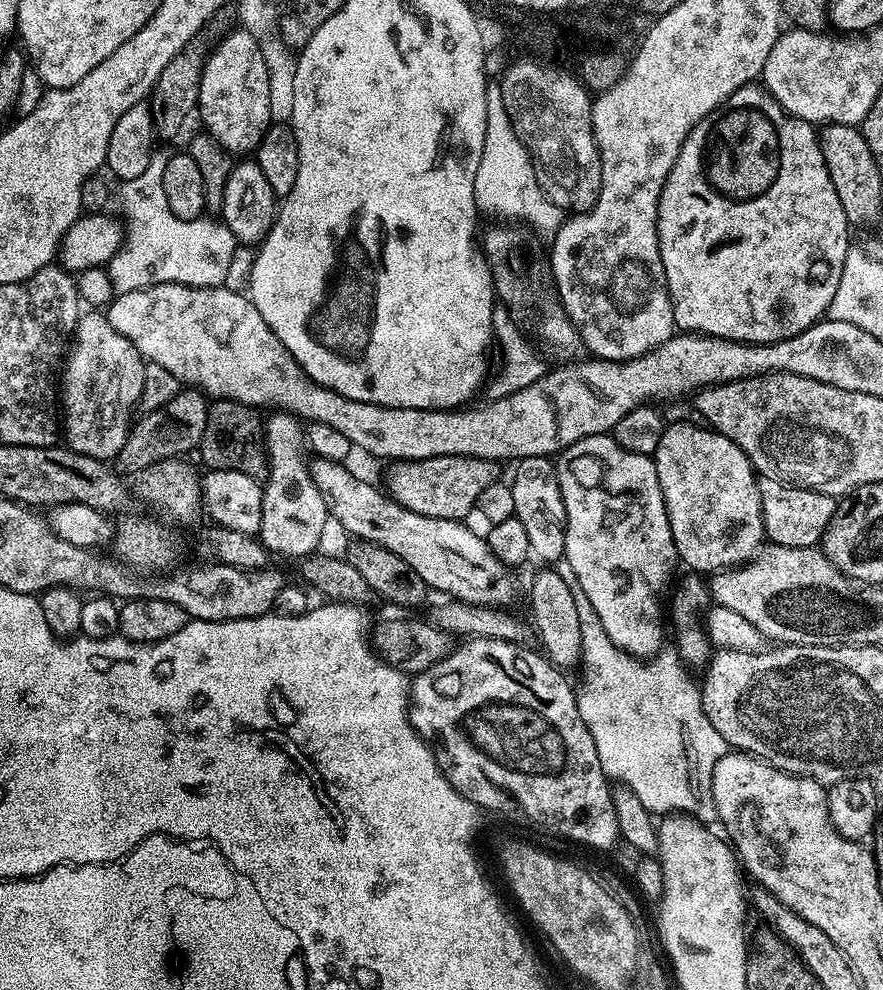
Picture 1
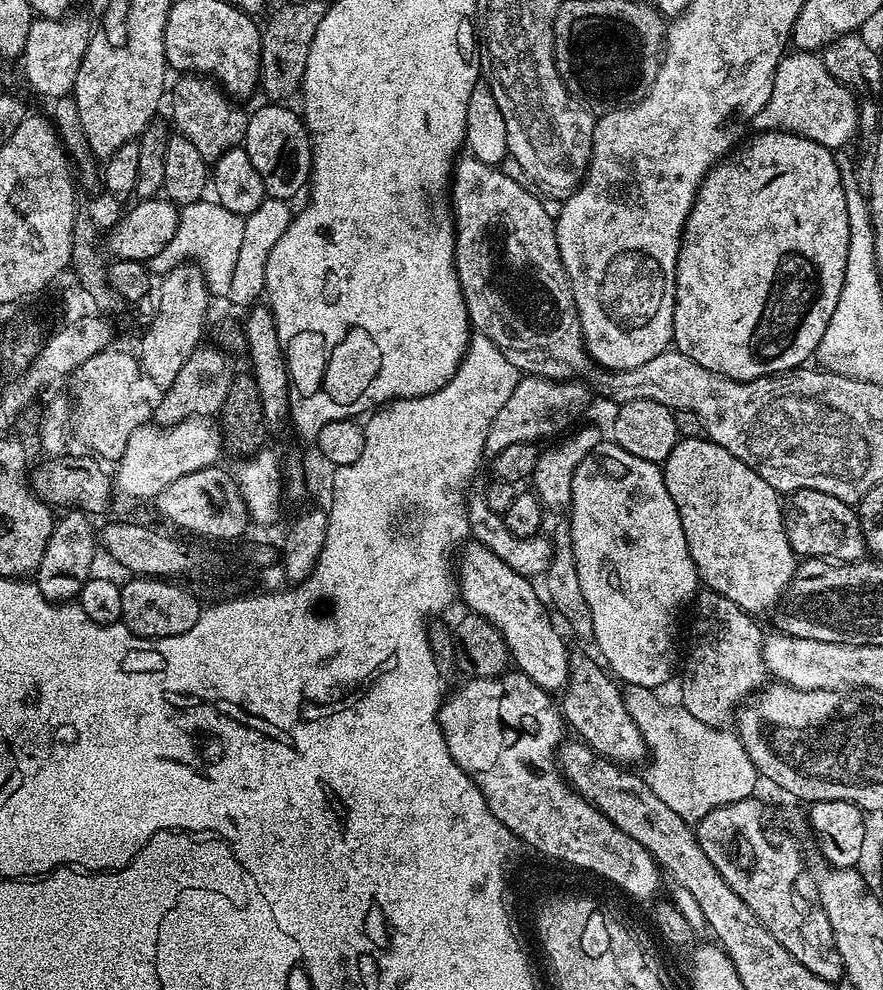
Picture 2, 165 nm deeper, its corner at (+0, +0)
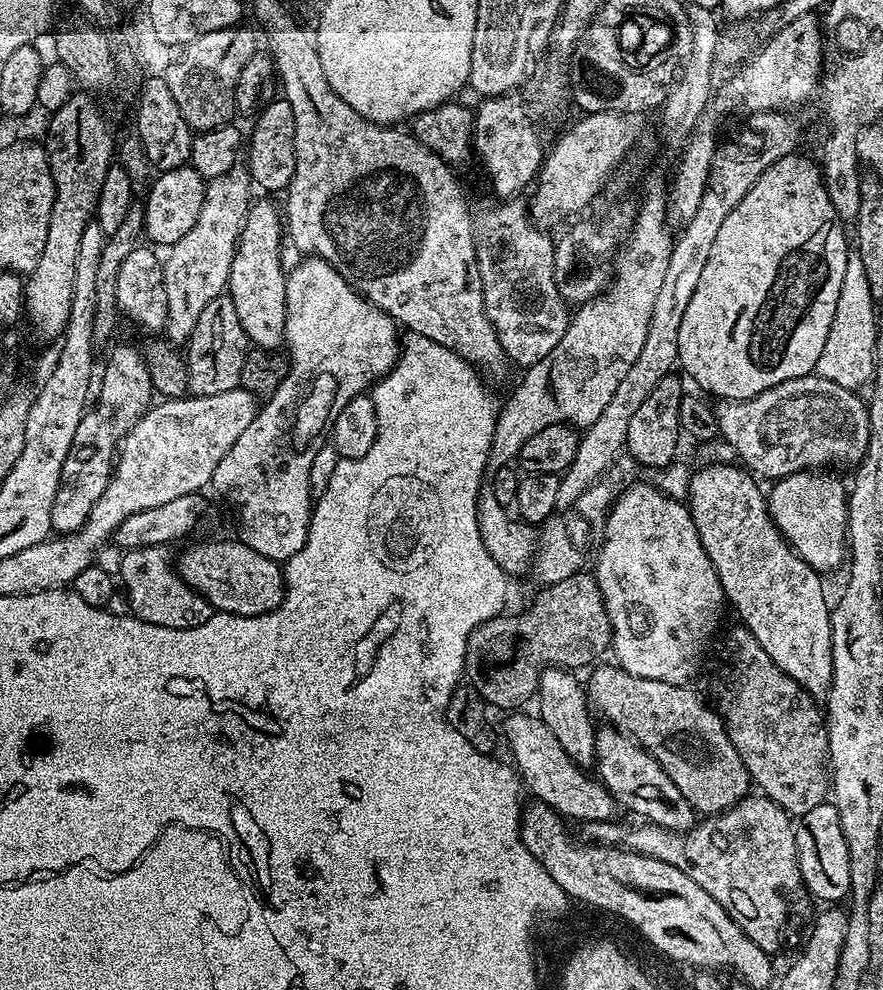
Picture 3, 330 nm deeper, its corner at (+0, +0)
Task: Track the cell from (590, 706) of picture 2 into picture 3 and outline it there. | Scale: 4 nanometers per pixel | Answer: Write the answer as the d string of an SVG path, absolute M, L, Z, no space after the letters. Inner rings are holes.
M611 726L596 728L595 771L601 784L615 798L621 809L629 808L636 816L644 816L645 821L656 824L659 828L687 830L693 827L694 810L682 798L678 786L658 766L656 761L642 745L637 744L625 732L619 732Z

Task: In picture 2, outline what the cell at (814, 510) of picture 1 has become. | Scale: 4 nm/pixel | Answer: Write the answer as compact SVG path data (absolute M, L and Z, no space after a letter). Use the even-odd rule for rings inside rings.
M799 488L798 491L787 497L784 508L784 532L788 536L792 551L800 558L818 556L833 562L859 562L866 556L864 531L860 528L857 509L853 505L842 502L830 494L822 494L818 490Z

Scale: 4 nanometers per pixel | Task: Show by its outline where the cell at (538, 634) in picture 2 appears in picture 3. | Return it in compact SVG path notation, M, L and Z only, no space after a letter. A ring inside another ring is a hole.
M549 666L540 673L538 715L546 722L546 726L550 726L550 734L554 734L558 742L562 742L562 750L570 754L570 758L576 765L588 770L596 762L596 728L588 717L590 705L585 685L576 676L579 675L575 671L555 666Z

